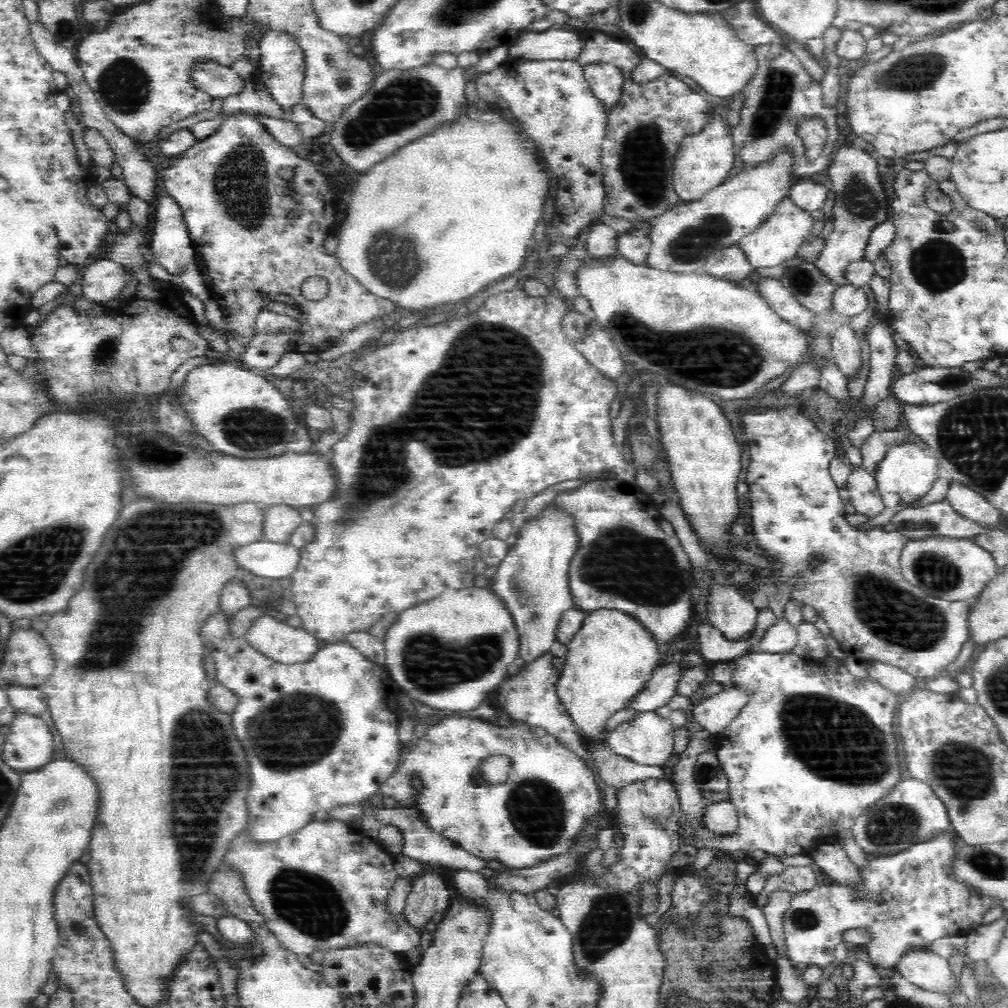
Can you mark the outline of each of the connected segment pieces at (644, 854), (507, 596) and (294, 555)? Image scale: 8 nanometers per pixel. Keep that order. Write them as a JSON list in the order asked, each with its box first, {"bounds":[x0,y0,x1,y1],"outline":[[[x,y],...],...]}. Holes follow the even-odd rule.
[{"bounds":[588,779,681,892],"outline":[[[642,779],[619,788],[617,798],[619,813],[615,817],[615,826],[624,841],[621,856],[612,868],[608,868],[606,876],[597,876],[592,872],[588,878],[595,878],[598,882],[607,881],[608,885],[616,886],[616,889],[633,892],[637,883],[662,877],[664,866],[679,848],[676,837],[676,820],[681,808],[679,794],[674,785],[664,779]],[[652,818],[659,818],[659,822],[663,822],[667,829],[656,829],[650,823]]]},{"bounds":[488,500,581,662],"outline":[[[553,500],[544,510],[528,518],[518,532],[513,532],[518,537],[514,545],[510,545],[508,554],[496,566],[497,571],[489,580],[488,589],[500,599],[500,603],[504,603],[506,611],[512,617],[519,635],[519,656],[525,662],[549,652],[552,643],[557,640],[557,628],[563,614],[577,606],[572,596],[569,572],[571,560],[575,558],[581,544],[579,532],[574,512]]]},{"bounds":[236,540,301,579],"outline":[[[262,540],[236,552],[243,570],[269,579],[288,578],[298,566],[301,549],[292,543]]]}]

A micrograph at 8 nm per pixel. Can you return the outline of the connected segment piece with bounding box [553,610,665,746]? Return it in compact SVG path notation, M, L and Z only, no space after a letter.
M602 610L587 613L582 628L567 644L565 658L564 668L553 685L556 698L568 713L577 738L588 746L604 741L601 738L608 734L608 720L616 712L631 708L665 657L640 623L618 611Z

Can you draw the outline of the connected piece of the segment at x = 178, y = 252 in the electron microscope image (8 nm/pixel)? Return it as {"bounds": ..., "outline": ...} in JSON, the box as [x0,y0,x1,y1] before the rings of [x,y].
{"bounds":[148,196,196,276],"outline":[[[166,196],[159,200],[155,213],[152,240],[148,244],[153,262],[172,276],[183,275],[187,266],[195,262],[196,256],[180,207]]]}

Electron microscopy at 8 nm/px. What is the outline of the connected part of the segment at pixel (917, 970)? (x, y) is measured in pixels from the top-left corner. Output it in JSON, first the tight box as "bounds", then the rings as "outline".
{"bounds":[897,951,963,994],"outline":[[[912,951],[899,960],[897,968],[912,984],[928,992],[945,994],[958,994],[963,992],[961,979],[955,974],[951,964],[944,957],[934,954],[932,951]]]}

